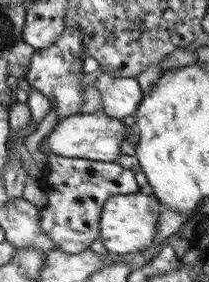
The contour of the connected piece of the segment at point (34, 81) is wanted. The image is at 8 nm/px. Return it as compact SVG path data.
M65 26L56 41L47 48L35 50L30 58L30 63L24 75L27 88L34 88L37 92L50 98L52 106L57 114L56 120L63 120L66 116L79 113L79 107L83 102L85 87L79 85L82 77L78 54L82 50L80 32L72 26Z

